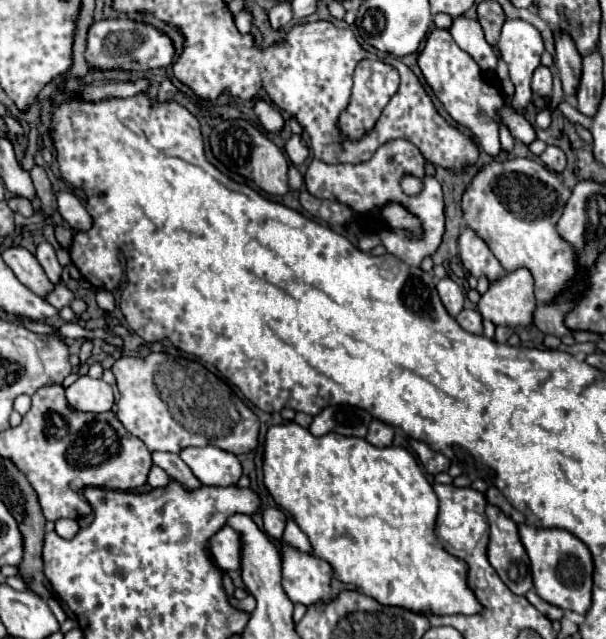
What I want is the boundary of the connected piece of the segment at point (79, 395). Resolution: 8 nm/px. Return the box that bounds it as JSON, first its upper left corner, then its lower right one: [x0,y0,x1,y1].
[67,375,115,413]

